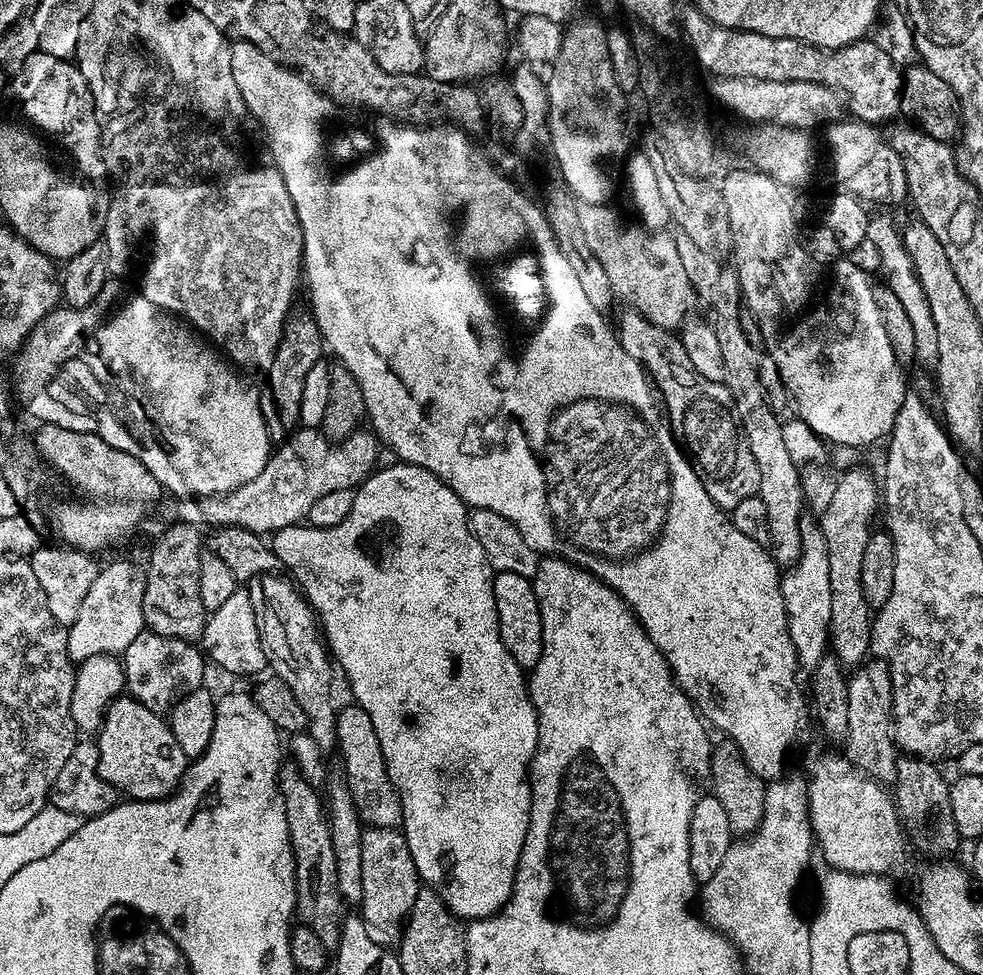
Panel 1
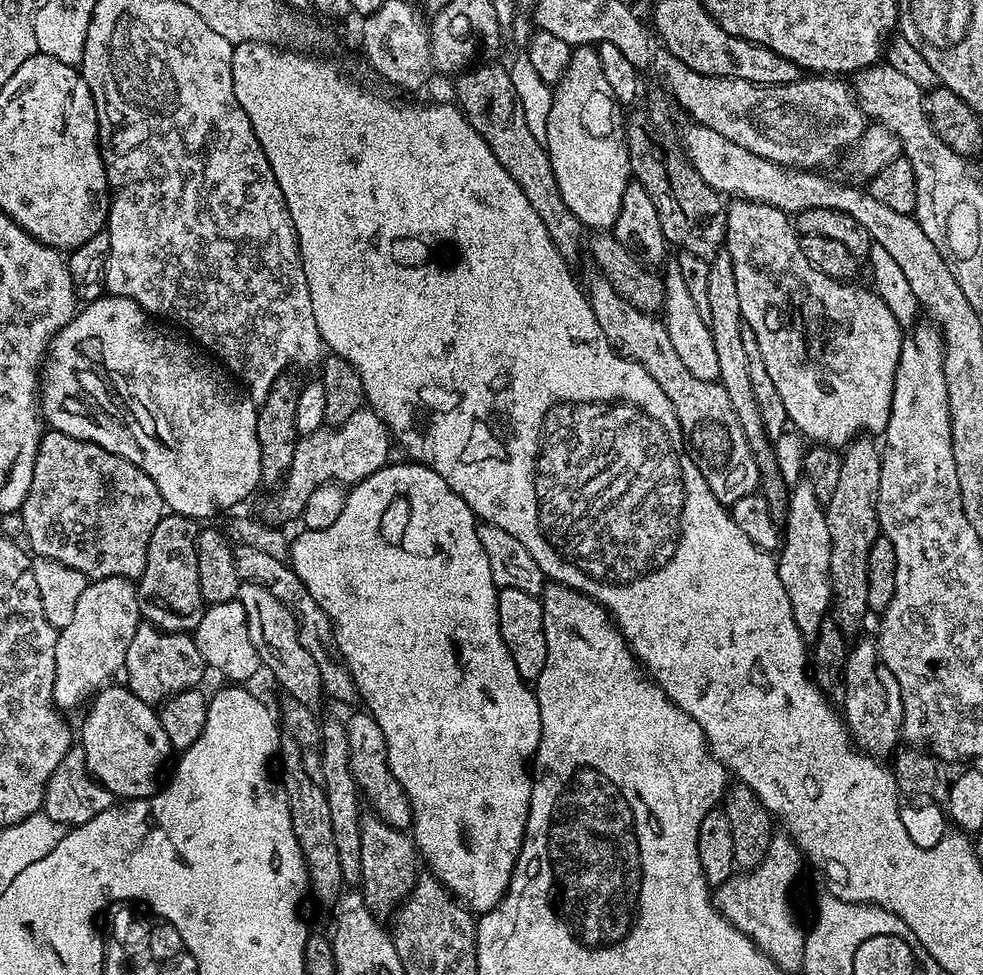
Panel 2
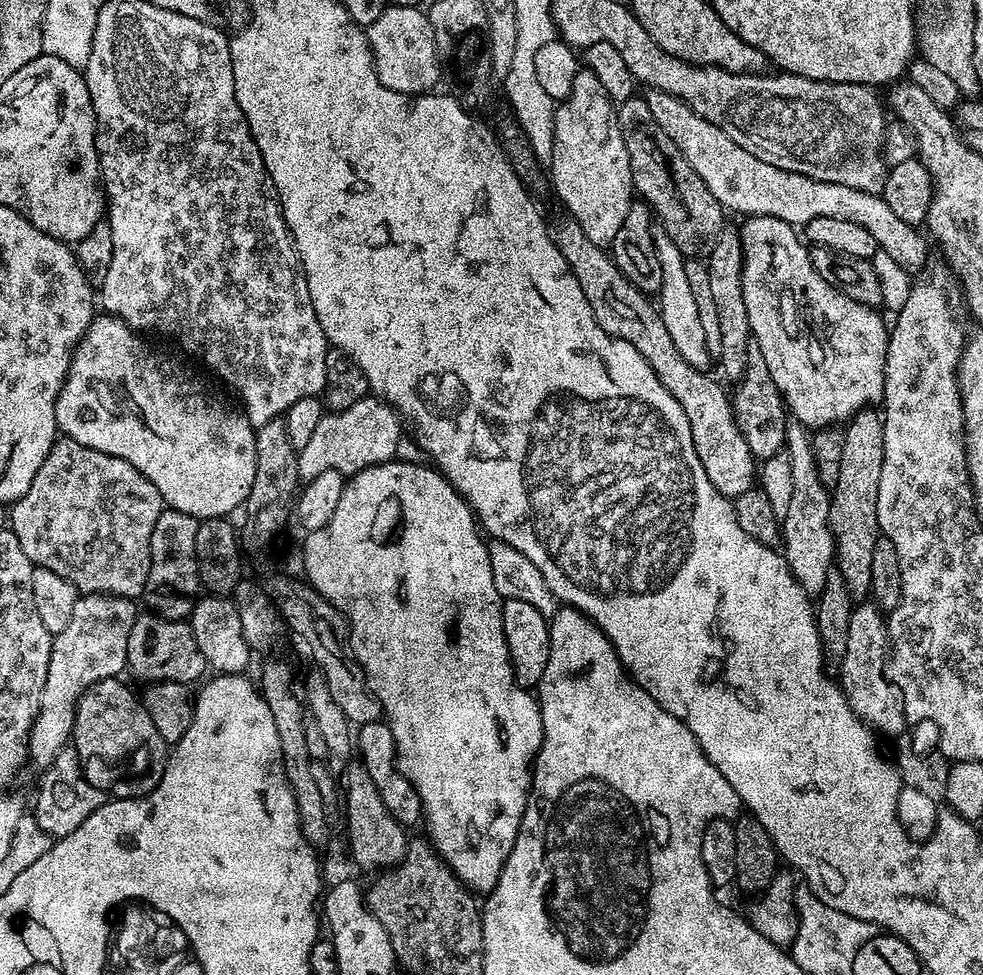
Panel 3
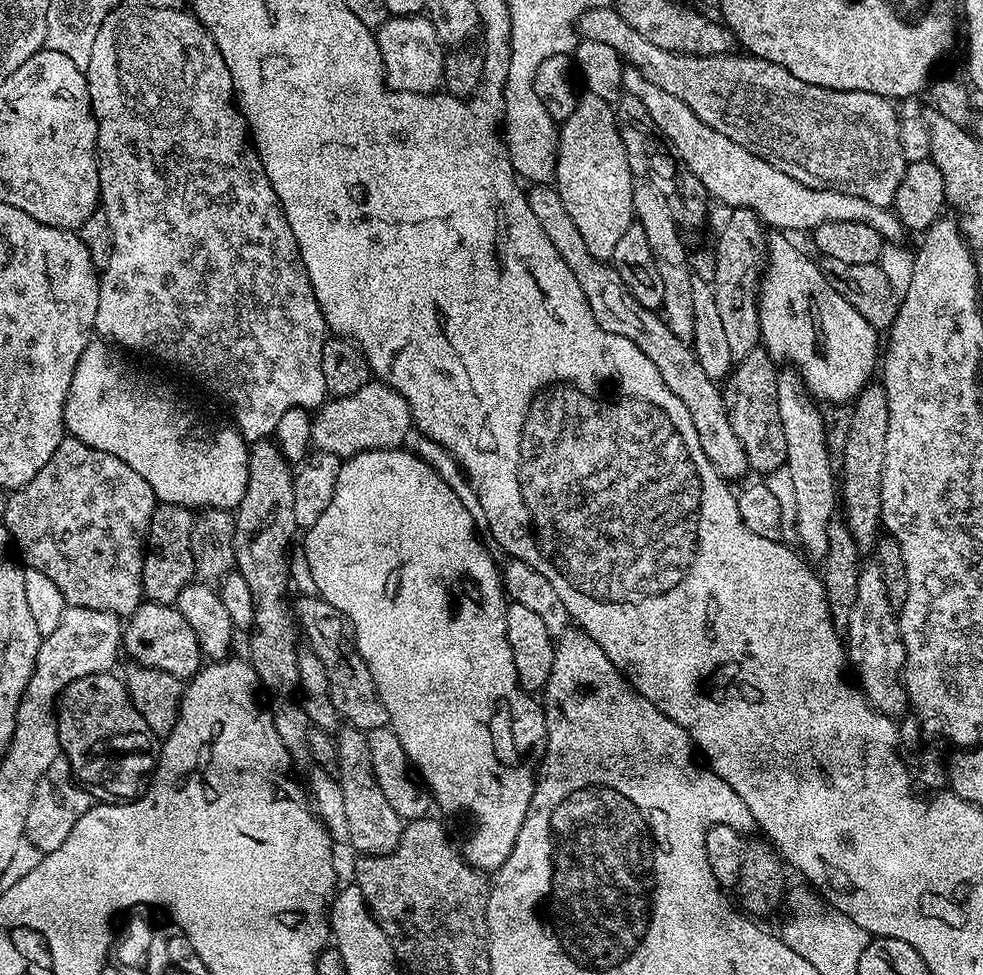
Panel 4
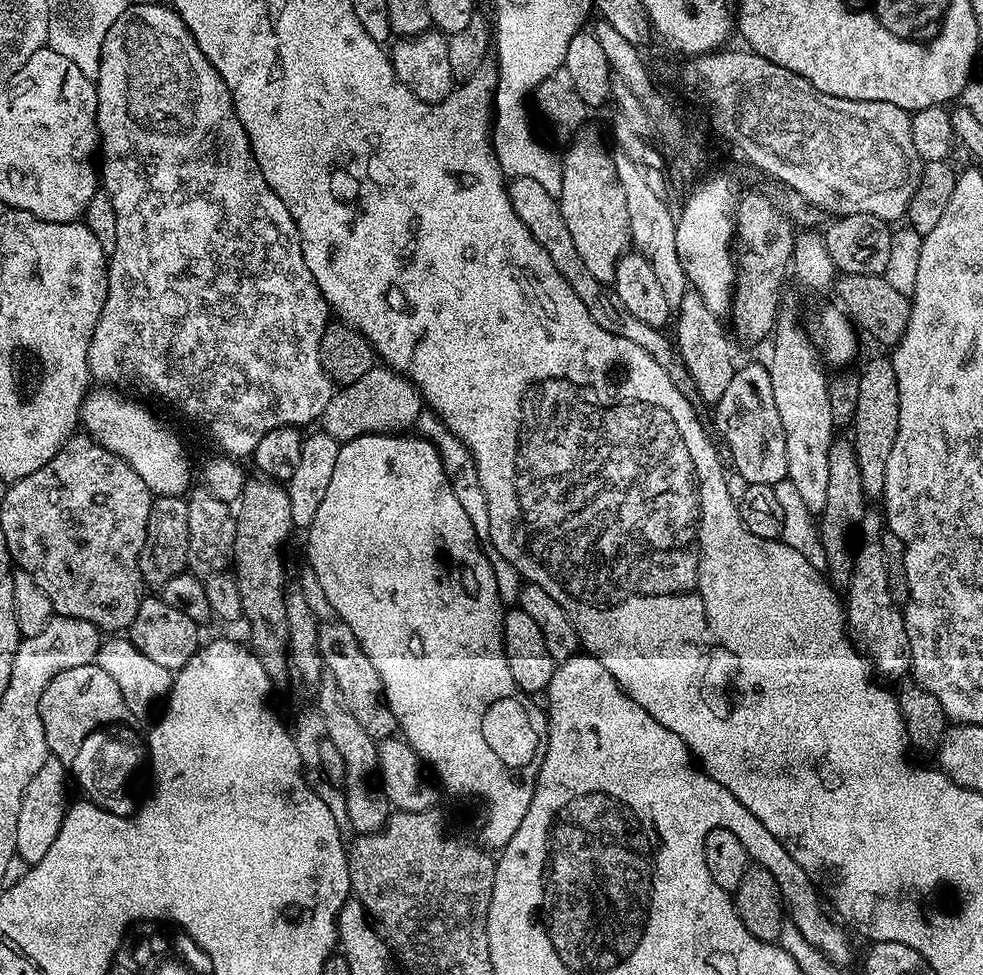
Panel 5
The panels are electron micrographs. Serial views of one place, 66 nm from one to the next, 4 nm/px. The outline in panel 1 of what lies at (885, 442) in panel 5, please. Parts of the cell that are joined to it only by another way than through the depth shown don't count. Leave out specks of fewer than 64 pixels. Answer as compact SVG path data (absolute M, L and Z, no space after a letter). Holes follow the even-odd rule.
M854 467L839 473L834 498L818 517L830 558L830 652L844 666L859 665L869 655L874 619L862 594L862 557L874 531L872 519L878 516L878 482L866 469Z

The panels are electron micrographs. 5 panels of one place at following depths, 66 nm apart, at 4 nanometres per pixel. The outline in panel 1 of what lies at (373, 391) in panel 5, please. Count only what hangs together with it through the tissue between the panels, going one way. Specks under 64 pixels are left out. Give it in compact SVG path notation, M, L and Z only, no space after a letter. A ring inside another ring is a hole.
M297 427L269 456L258 478L223 496L173 499L171 519L197 526L242 527L259 534L283 532L299 525L307 517L310 506L314 506L322 494L359 488L377 467L376 448L378 437L371 430L357 430L345 440L333 442L319 428Z

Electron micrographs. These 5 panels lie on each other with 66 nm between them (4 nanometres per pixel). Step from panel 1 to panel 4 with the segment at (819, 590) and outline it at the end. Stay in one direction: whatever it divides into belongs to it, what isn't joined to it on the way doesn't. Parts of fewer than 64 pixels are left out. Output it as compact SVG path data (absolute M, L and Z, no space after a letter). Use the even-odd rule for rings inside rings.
M781 371L776 381L778 382L778 415L782 417L782 431L786 434L788 482L793 487L795 497L797 515L795 539L798 544L800 542L799 547L805 557L813 556L816 562L820 562L826 554L828 523L838 512L838 476L834 471L833 457L826 446L824 418L821 409L808 395L804 381L795 371Z

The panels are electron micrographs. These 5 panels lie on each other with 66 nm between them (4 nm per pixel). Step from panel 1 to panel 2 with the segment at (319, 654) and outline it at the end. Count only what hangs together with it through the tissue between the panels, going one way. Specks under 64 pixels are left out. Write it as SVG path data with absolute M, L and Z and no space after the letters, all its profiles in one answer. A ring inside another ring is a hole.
M257 582L241 583L238 599L245 607L250 640L260 655L261 665L272 671L273 678L284 687L287 695L298 698L303 704L316 706L322 699L318 666L299 640L300 627L295 612L276 598L270 587Z

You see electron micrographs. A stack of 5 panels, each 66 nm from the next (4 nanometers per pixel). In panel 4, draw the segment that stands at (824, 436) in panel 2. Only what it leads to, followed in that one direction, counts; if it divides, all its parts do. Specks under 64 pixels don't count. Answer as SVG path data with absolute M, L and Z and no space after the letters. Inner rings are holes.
M784 234L767 237L766 267L760 277L756 302L762 347L773 360L795 369L813 401L824 400L825 405L848 404L873 379L872 367L875 364L877 367L878 364L878 330L870 326L870 322L866 322L866 318L862 318L862 314L858 314L858 310L854 310L854 306L850 306L850 302L846 302L842 294L832 289L830 282L826 282L826 278L820 273L819 263L815 259L812 261L802 249L795 248L787 238L789 239Z

